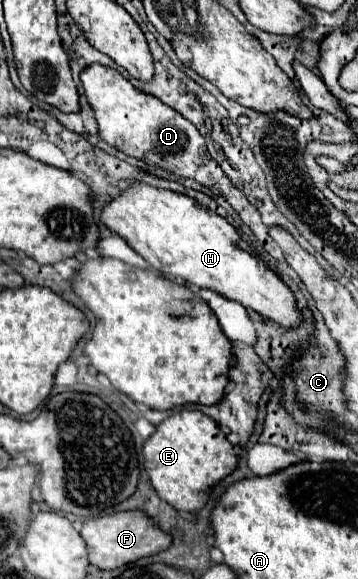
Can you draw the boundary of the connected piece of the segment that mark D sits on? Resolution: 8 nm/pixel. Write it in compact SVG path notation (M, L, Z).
M93 64L81 72L81 82L85 88L87 102L95 110L101 140L105 140L113 148L125 152L127 156L133 156L147 164L169 170L175 176L193 178L195 182L209 188L215 196L223 196L235 208L239 218L253 230L253 234L263 244L263 248L275 260L285 260L281 248L267 234L267 226L263 224L257 208L253 204L249 204L249 200L241 194L241 190L237 190L231 184L231 180L223 174L219 164L209 156L203 136L189 120L185 120L181 114L177 114L173 108L159 102L157 98L151 98L149 94L143 94L141 90L137 90L129 80L125 80L113 68Z

